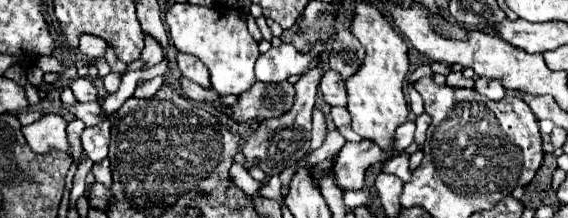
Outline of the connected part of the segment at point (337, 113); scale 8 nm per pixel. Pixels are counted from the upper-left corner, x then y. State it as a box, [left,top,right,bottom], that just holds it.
[332,108,352,128]

